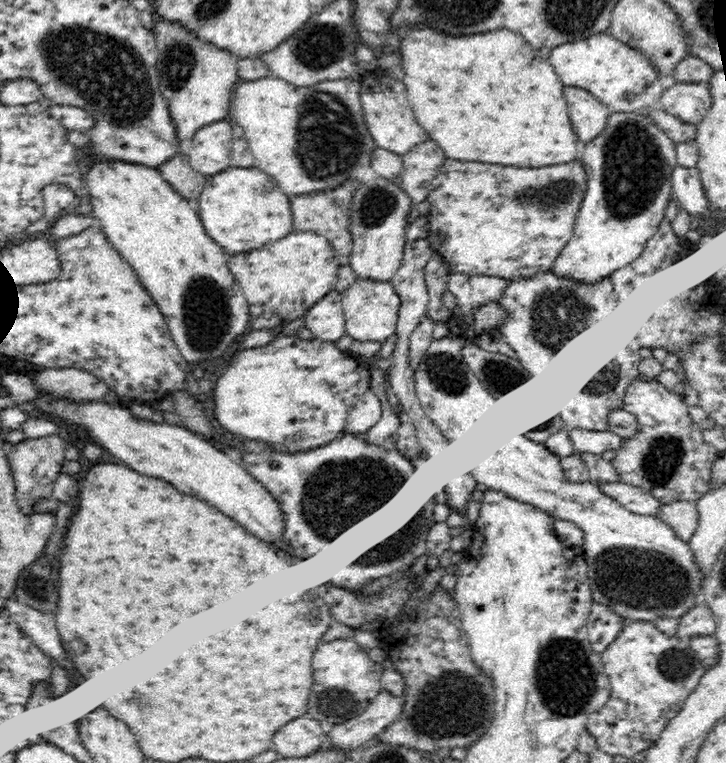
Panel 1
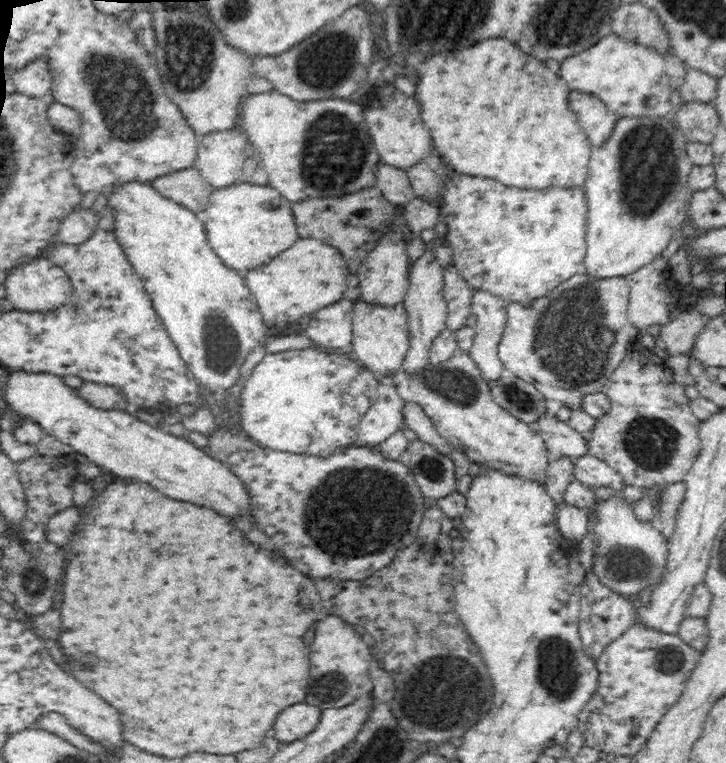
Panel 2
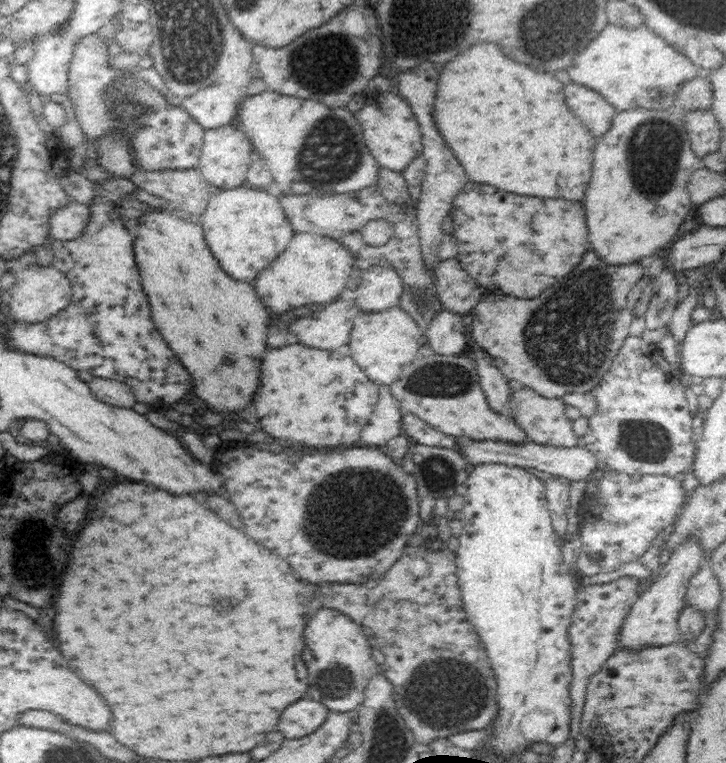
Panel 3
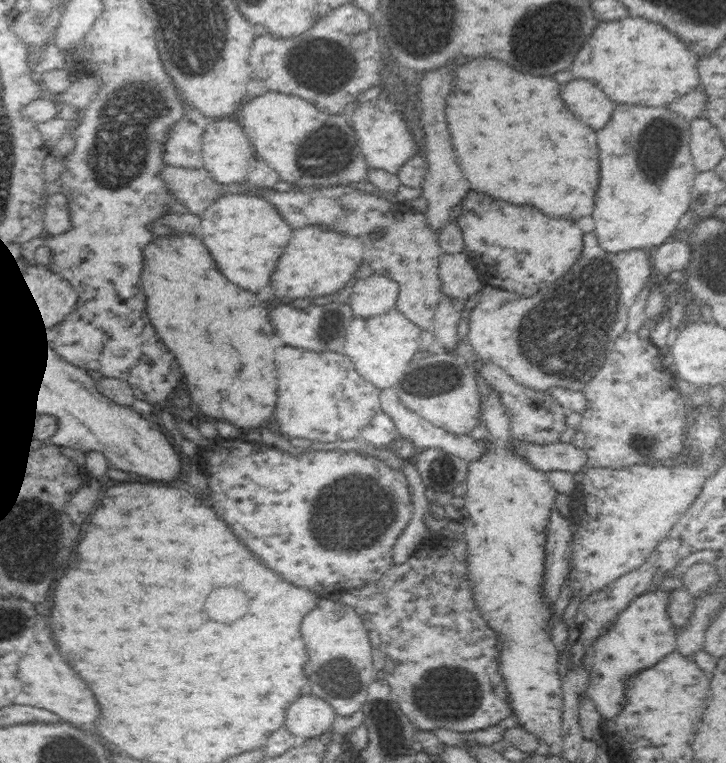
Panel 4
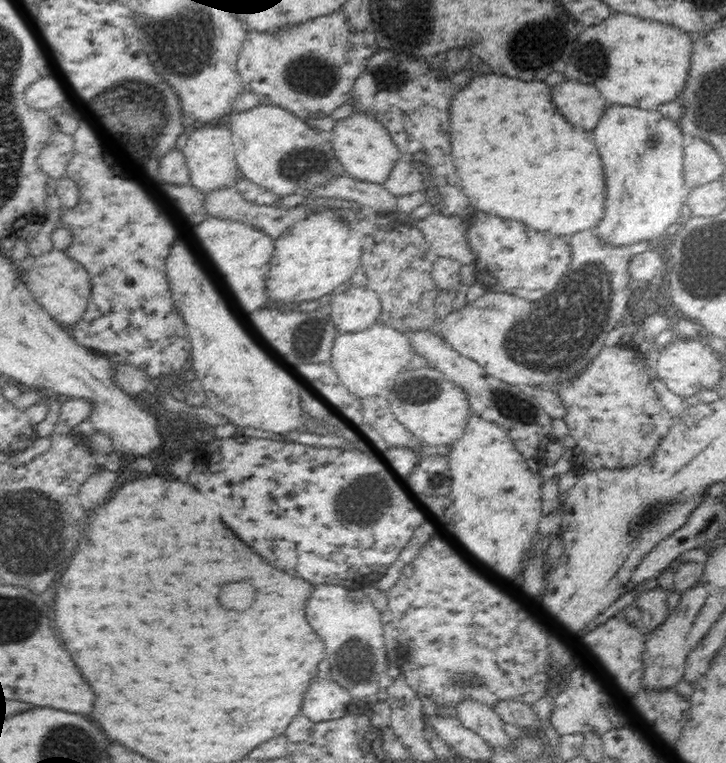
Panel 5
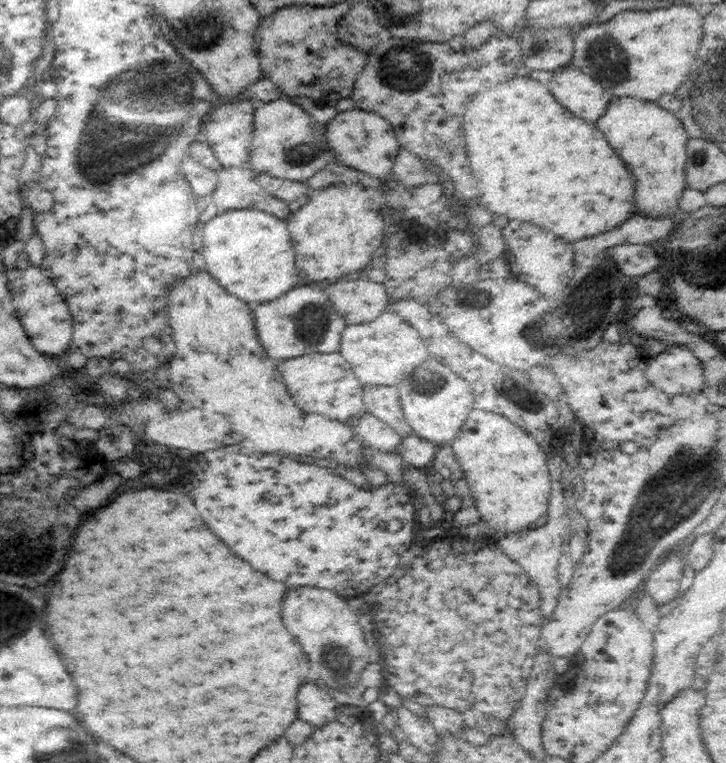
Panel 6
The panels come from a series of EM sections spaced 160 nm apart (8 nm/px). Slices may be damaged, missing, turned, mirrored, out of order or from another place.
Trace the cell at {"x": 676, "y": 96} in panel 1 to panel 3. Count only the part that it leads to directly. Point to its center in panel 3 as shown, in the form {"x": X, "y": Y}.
{"x": 704, "y": 131}

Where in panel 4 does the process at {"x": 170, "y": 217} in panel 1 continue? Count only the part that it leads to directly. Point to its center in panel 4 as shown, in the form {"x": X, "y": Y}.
{"x": 222, "y": 337}

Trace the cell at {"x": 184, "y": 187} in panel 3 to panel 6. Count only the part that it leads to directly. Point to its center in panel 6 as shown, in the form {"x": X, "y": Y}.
{"x": 203, "y": 179}

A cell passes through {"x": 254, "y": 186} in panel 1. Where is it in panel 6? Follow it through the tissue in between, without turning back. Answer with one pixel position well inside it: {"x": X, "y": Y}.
{"x": 251, "y": 254}

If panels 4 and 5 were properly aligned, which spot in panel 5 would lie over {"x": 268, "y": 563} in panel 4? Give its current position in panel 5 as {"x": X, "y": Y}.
{"x": 277, "y": 555}

